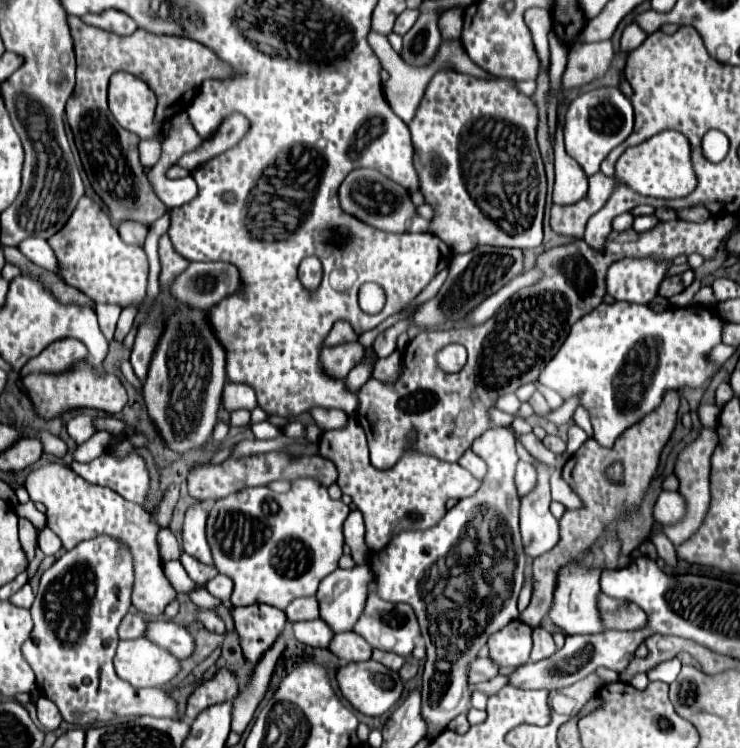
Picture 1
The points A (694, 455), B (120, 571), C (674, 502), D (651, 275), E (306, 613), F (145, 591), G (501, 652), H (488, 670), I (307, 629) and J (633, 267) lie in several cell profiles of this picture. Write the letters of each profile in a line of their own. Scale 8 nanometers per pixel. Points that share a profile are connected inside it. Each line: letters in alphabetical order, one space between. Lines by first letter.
A
B
C
D J
E
F
G
H
I

